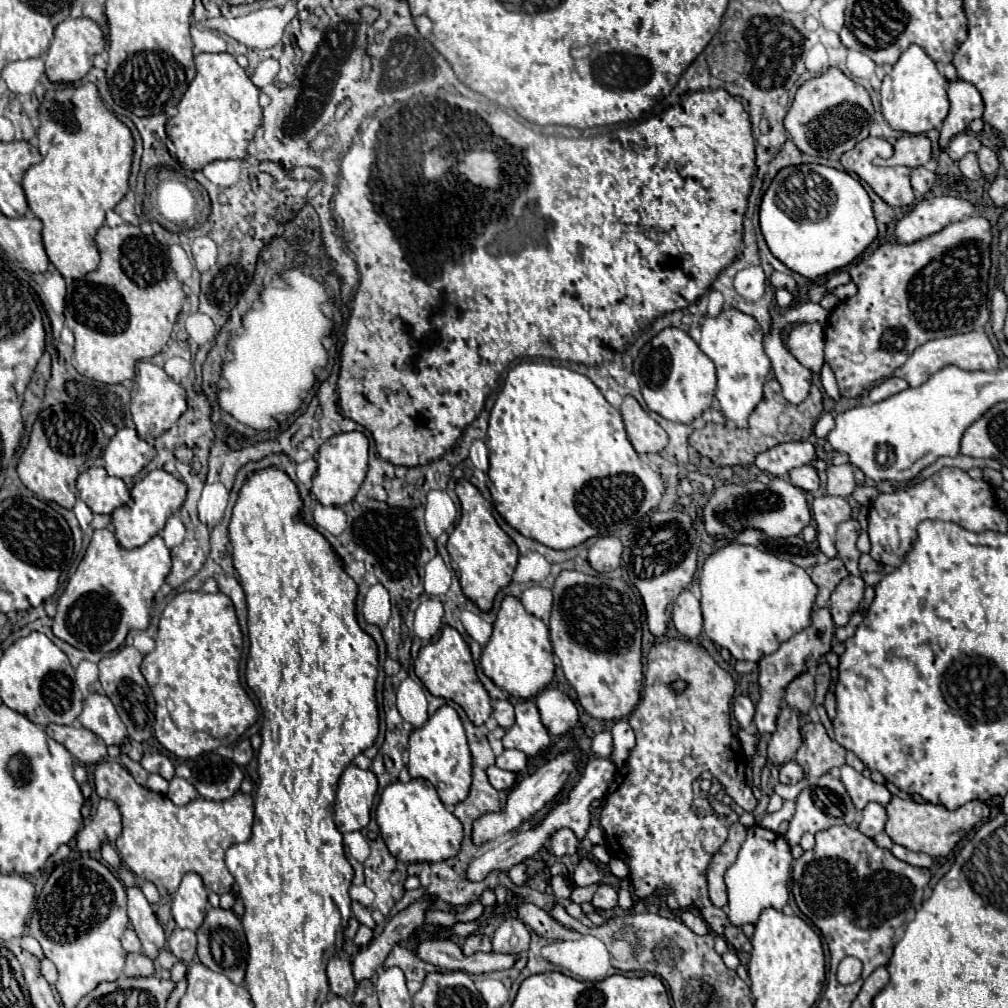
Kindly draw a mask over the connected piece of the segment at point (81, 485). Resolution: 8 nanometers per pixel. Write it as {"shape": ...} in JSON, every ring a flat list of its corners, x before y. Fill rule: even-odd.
{"shape":[[90,467,78,475,78,497,92,509,92,513,110,515,116,507,128,503,130,491,118,477,110,477,102,467]]}

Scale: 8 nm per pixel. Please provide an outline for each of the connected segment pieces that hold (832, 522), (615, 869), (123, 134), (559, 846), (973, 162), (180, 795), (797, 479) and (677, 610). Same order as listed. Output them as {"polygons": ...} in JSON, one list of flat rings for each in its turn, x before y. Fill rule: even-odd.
{"polygons":[[[826,495,815,499,811,504,812,515,818,529,818,545,828,559,836,557,836,547,834,547,836,527,842,521,852,518,850,504,849,509,846,508,847,501,846,498]],[[610,859,610,871,618,879,630,879,630,867,622,859]],[[82,83,66,89,60,89,60,85,56,85,54,89,46,91,44,103,40,107,38,141,40,141,42,163,30,167,24,173,22,187,32,213,44,225,42,241,50,263,62,273,62,277,80,279,86,273,92,273,98,269,100,253,98,253,94,235,104,225,106,211,114,209,128,191,134,139,130,135,130,129,104,107,104,103,98,97,96,85]],[[560,829,560,831,556,831,556,833,550,837,550,851,552,851,556,857,574,855,580,847,582,847,582,843,580,843,580,839,574,835,572,829]],[[968,153,960,159,960,171,966,179,980,179,982,177,982,171,978,167,978,159,976,159,976,153]],[[172,777,170,781,170,789,168,789,168,797,174,805,186,805,192,799,198,797,198,791,192,787,190,781,182,779,182,777]],[[802,465,802,467,796,467,792,469,790,473,790,483,802,491,816,491,818,485,820,485,820,479,818,479,818,473,812,465]],[[682,591,674,601,674,625,686,639,696,639,702,631,702,611,700,603,692,591]]]}

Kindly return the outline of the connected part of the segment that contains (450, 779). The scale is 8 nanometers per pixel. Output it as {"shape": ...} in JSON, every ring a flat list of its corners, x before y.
{"shape":[[442,705,424,727,414,729,408,743,408,773,412,779,430,781,446,807,454,807,468,797,472,783,472,759,462,721,450,705]]}

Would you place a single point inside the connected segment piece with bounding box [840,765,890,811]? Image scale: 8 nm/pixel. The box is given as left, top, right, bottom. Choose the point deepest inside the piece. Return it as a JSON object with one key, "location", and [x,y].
{"location":[862,789]}

